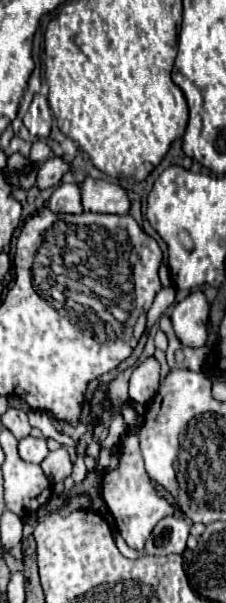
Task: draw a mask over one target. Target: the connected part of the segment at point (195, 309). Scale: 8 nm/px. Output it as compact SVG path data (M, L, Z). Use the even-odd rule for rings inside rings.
M193 290L185 300L181 300L173 314L173 328L181 344L199 348L207 344L207 318L209 302L201 290Z

